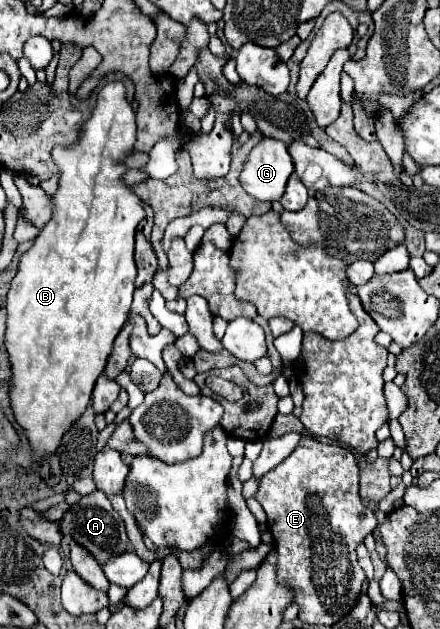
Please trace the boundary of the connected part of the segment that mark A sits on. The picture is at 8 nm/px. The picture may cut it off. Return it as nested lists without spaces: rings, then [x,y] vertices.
[[[95,490],[93,494],[83,496],[81,502],[73,504],[69,512],[63,516],[63,520],[59,522],[59,526],[61,526],[63,536],[71,536],[75,542],[85,546],[95,556],[95,560],[99,560],[99,564],[105,564],[109,558],[123,554],[129,544],[121,516],[113,510],[109,498],[101,490]]]

